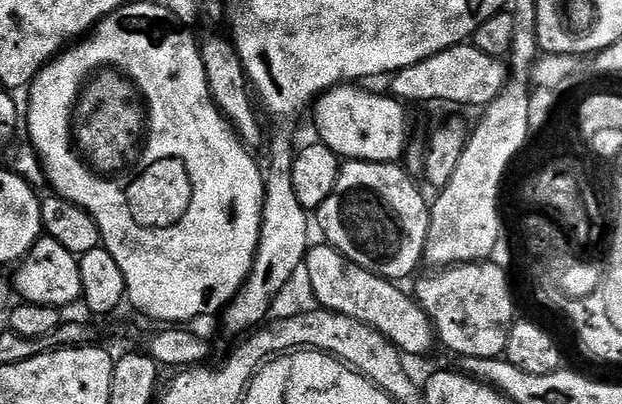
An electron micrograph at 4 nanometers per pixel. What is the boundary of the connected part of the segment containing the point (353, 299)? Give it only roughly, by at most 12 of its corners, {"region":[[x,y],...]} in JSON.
{"region":[[314,244],[303,277],[322,310],[378,330],[402,354],[436,344],[400,284]]}

